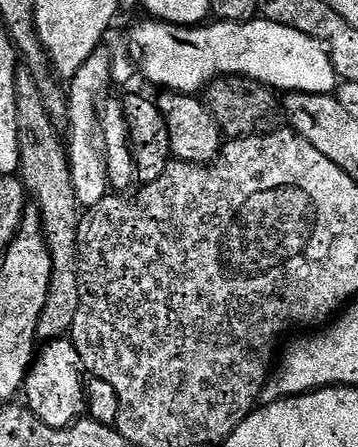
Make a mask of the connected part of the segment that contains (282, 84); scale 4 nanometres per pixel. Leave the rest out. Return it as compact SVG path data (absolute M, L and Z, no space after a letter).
M152 18L144 19L130 30L127 47L140 75L142 72L151 83L158 84L158 89L197 94L210 84L230 76L244 76L246 80L257 80L266 88L281 94L333 94L339 87L339 77L328 52L321 47L320 42L312 40L310 36L291 26L276 24L264 18L254 18L245 24L213 22L208 26L182 26Z

